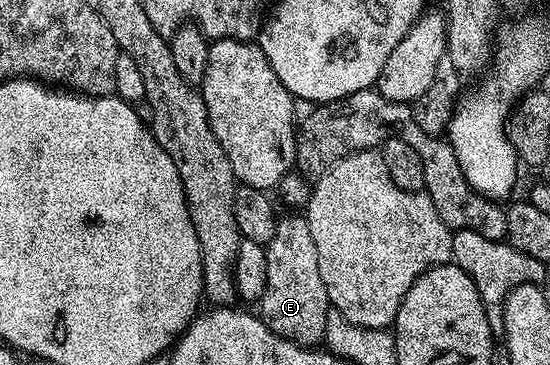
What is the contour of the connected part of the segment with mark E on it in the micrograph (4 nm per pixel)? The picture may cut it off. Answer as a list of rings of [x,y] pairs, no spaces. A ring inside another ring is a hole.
[[[291,212],[288,218],[280,217],[275,223],[273,238],[266,244],[265,288],[257,303],[257,313],[263,323],[273,332],[291,339],[299,346],[318,347],[325,336],[325,320],[332,304],[327,299],[325,284],[321,280],[321,267],[317,264],[317,247],[313,244],[313,235],[309,233],[306,217],[299,212]]]

